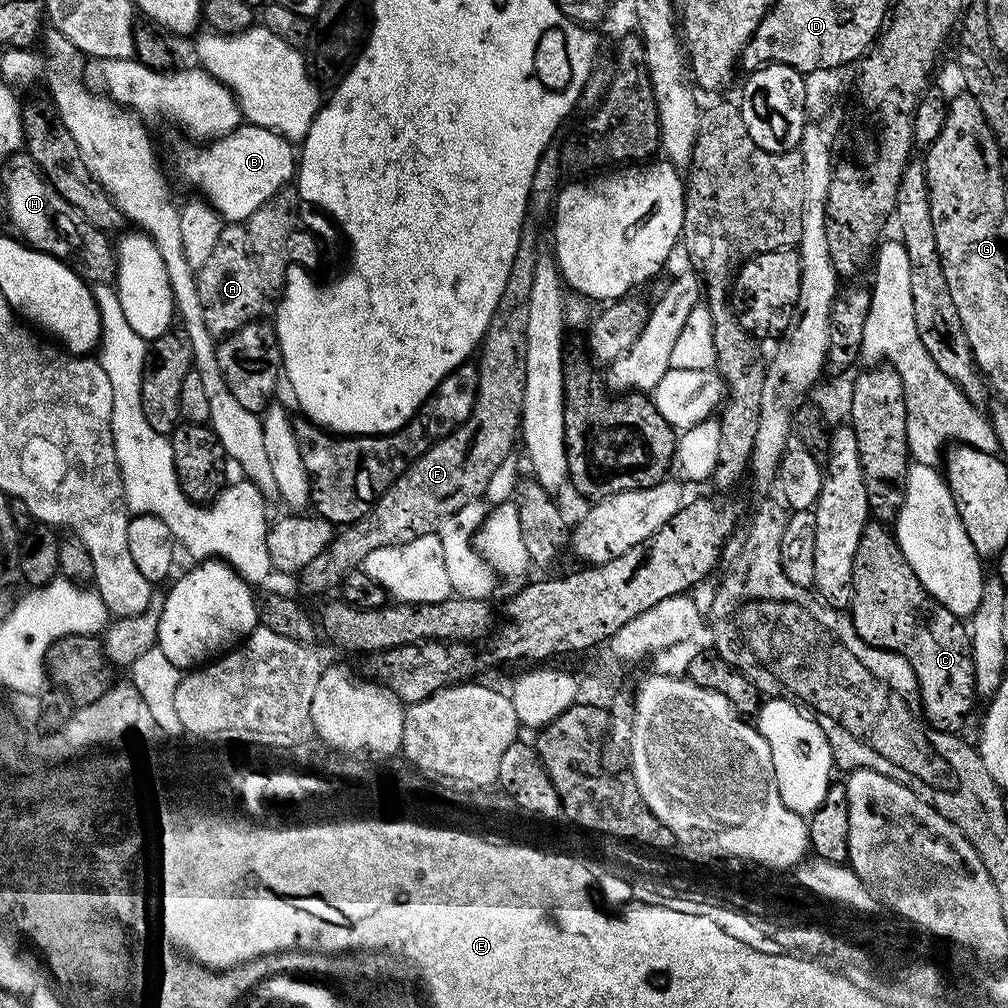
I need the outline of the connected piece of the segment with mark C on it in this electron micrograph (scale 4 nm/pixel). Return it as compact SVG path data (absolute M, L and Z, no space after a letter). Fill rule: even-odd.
M870 522L862 530L862 538L858 538L852 579L852 624L870 646L897 652L910 662L920 687L924 719L940 732L959 733L972 712L972 703L978 700L969 629L961 617L946 610L918 582L910 562L896 545L895 535L884 528L887 527L883 523Z

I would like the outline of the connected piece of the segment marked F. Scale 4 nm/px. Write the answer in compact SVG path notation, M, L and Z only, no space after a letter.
M525 223L520 230L520 249L514 254L510 274L504 276L502 298L496 300L494 314L488 318L488 329L482 333L482 343L478 349L480 360L478 370L478 390L474 398L474 410L470 418L462 422L448 436L441 437L431 445L418 459L410 464L382 494L382 498L371 508L367 515L341 529L326 551L318 554L298 574L300 588L304 592L324 592L340 583L352 570L363 565L366 555L373 550L387 546L405 545L416 538L437 533L442 523L460 508L474 500L480 500L488 491L490 479L502 462L511 457L511 450L520 436L520 415L524 401L524 379L526 366L526 322L530 322L530 289L534 286L534 270L538 253L536 243L540 240L540 228L536 224Z

